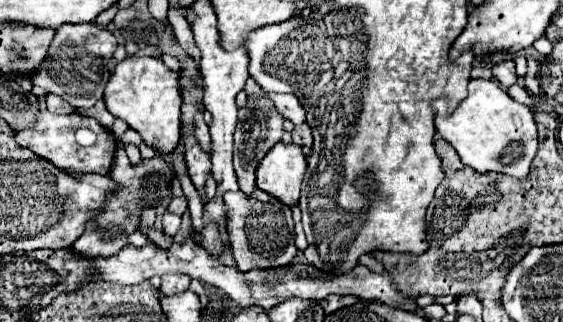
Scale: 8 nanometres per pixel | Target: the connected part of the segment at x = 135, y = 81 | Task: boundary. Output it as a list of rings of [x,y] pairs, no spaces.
[[[127,56],[115,66],[107,86],[105,86],[105,104],[107,110],[121,118],[141,134],[143,142],[151,146],[157,154],[171,154],[181,138],[181,88],[179,72],[169,70],[161,58],[151,56]]]

